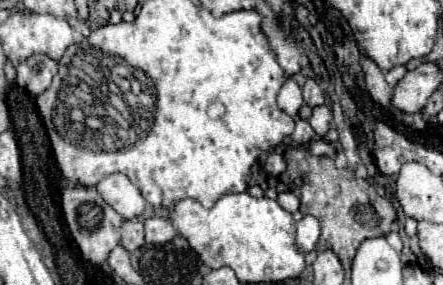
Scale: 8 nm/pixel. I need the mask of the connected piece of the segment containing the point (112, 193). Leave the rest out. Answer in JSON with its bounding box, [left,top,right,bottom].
[96,172,146,220]

